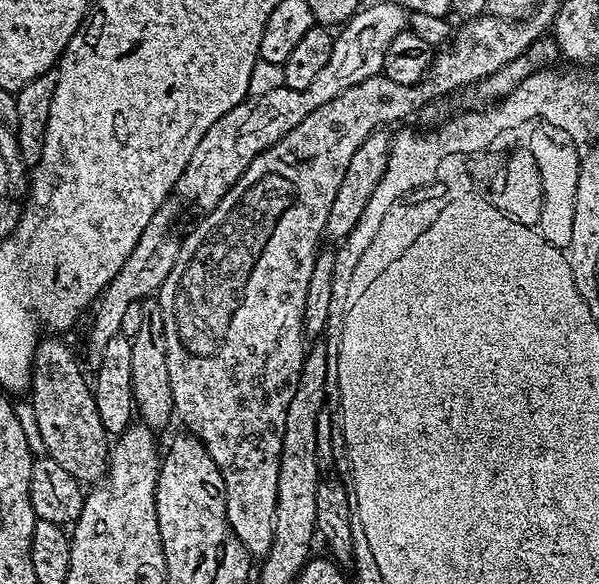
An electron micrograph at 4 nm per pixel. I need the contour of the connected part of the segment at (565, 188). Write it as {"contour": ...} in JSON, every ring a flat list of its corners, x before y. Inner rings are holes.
{"contour":[[539,125,531,135,529,148,534,152,536,161,540,167,540,173,544,183,543,212,537,222,541,233,554,247,567,249,571,246,573,237,573,225,575,224,575,206,577,205,577,181,579,180,579,165,581,162,580,148,575,148,575,143,566,135,564,128,559,125]]}

